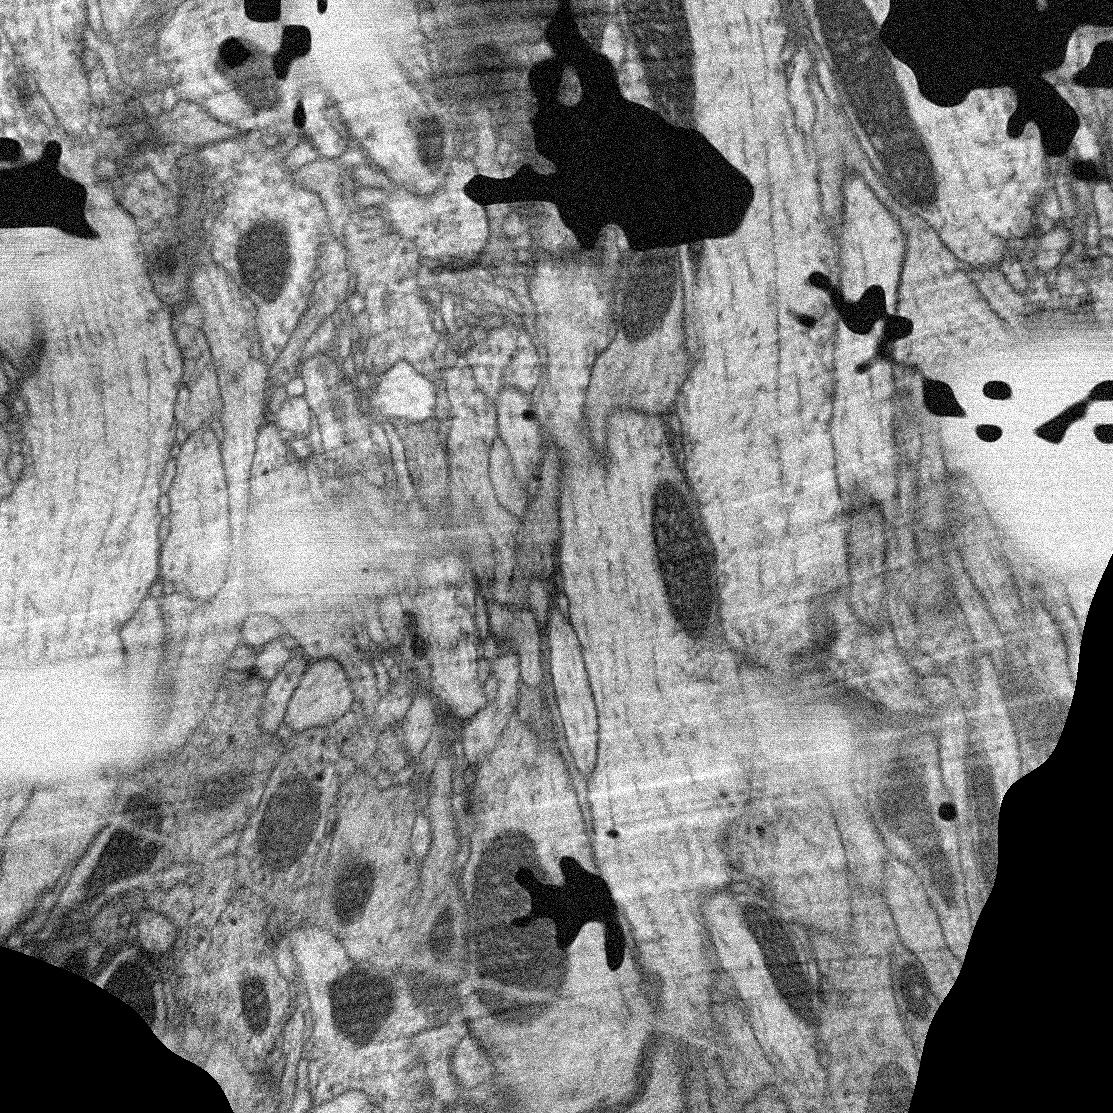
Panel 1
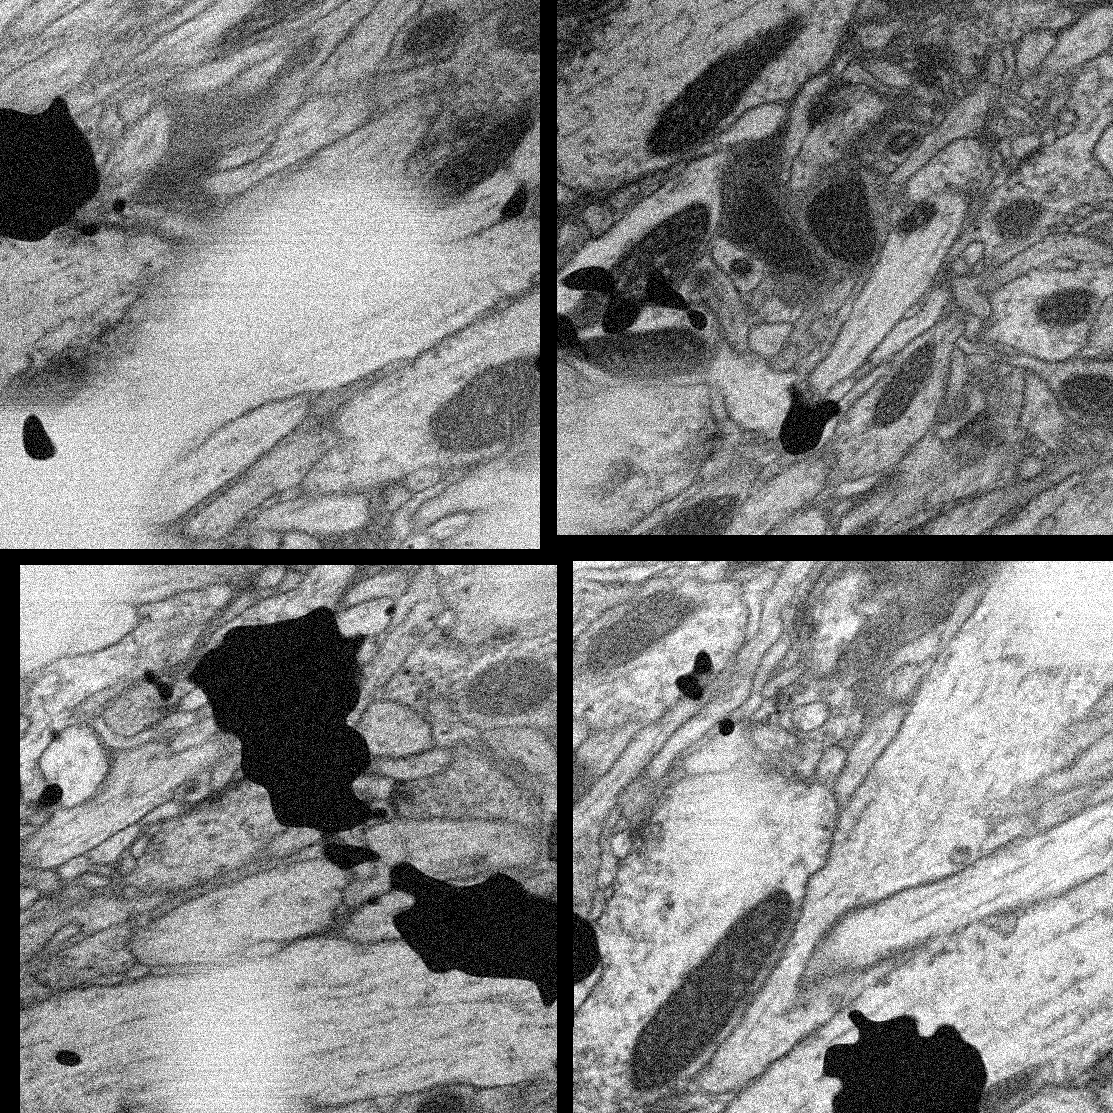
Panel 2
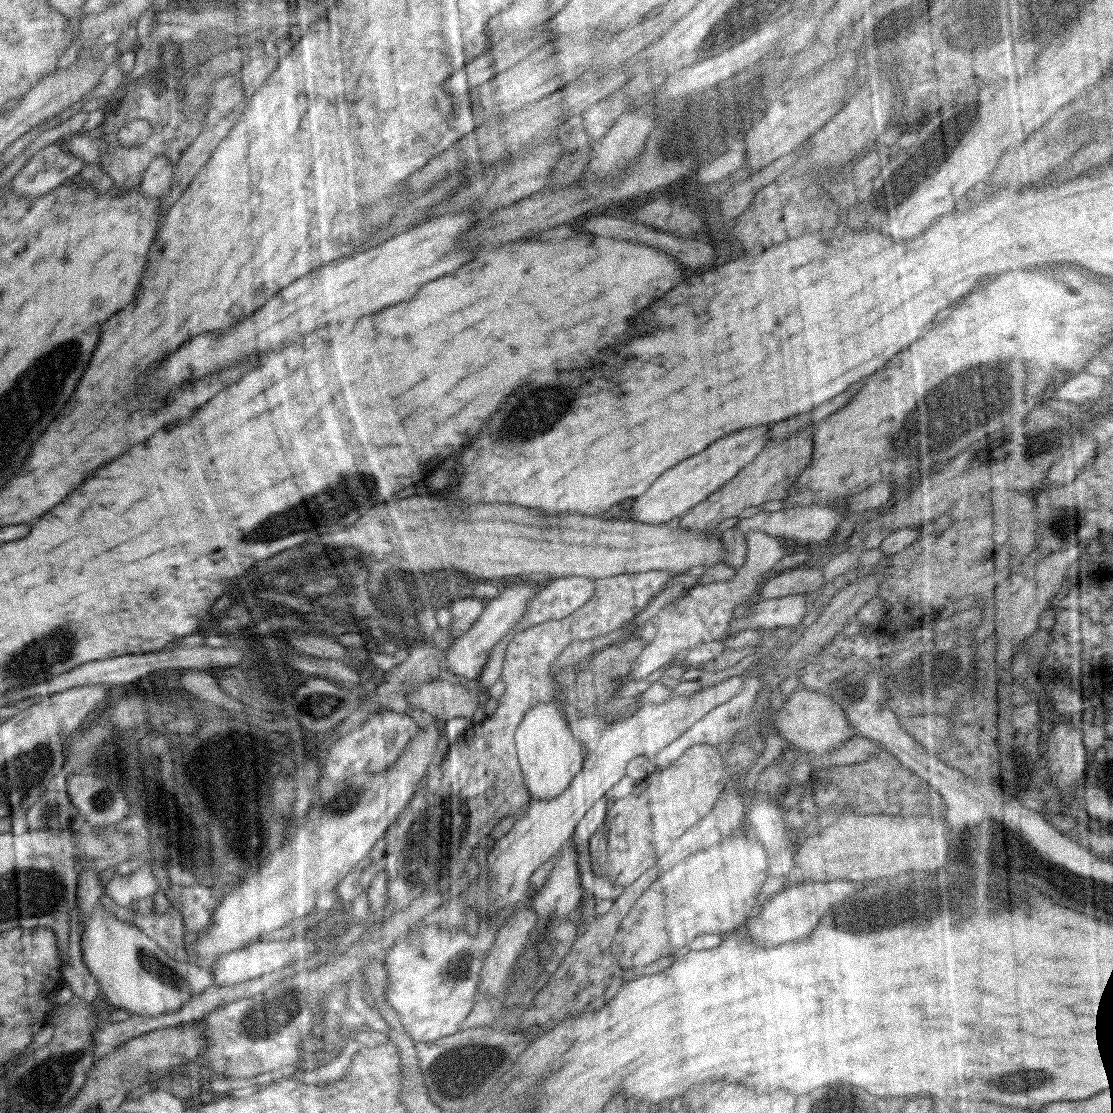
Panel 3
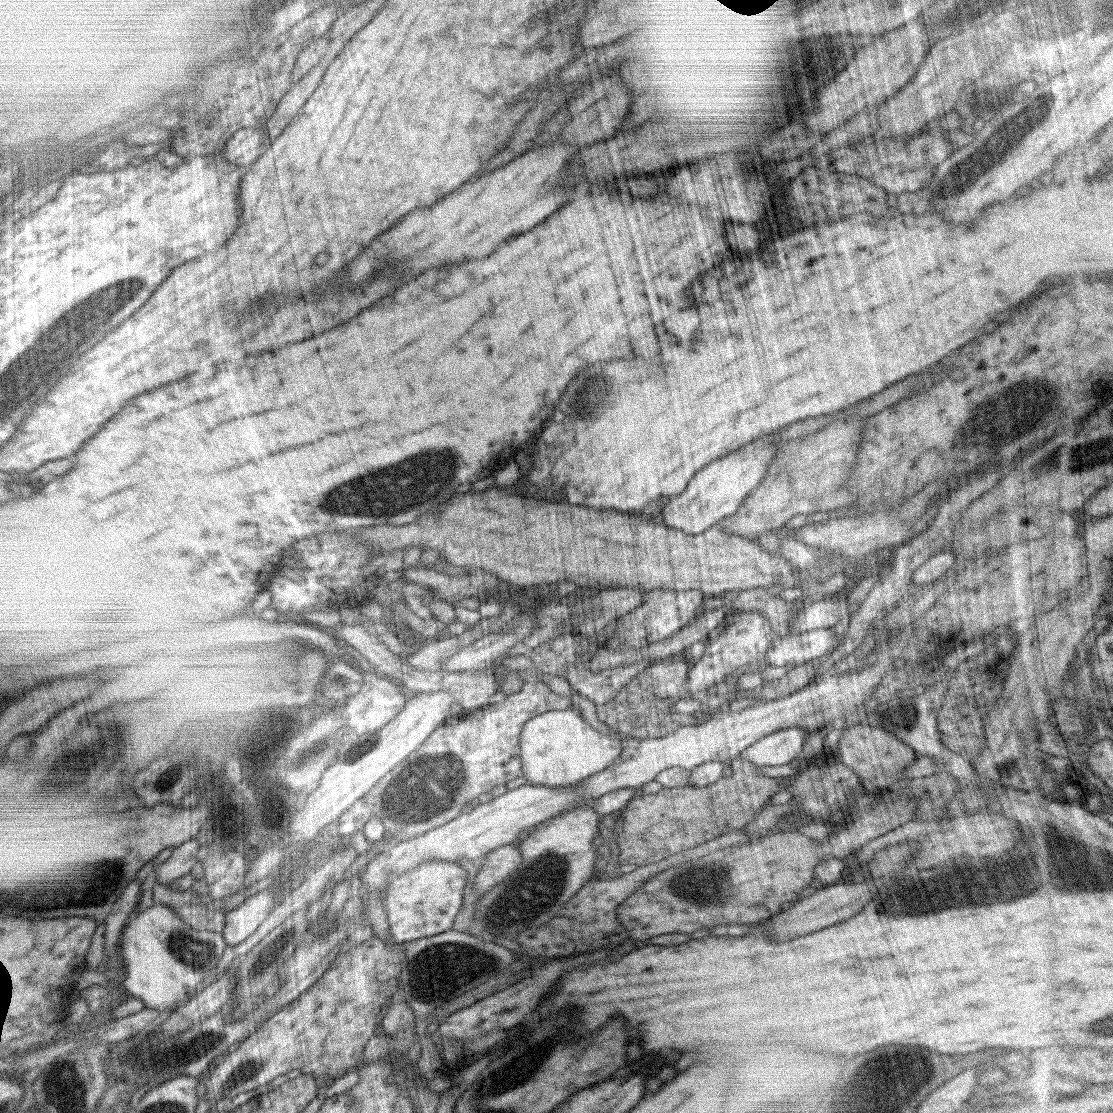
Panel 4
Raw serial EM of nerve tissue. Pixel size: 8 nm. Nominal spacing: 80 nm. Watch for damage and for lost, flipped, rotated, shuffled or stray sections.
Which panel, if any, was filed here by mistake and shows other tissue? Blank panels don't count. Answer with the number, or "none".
none

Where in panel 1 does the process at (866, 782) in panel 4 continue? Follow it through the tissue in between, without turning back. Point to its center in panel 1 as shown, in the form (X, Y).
(322, 696)

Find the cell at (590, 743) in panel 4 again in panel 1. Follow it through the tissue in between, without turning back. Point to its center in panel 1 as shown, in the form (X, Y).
(401, 392)

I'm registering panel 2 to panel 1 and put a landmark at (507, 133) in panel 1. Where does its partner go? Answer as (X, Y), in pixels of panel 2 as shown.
(872, 176)

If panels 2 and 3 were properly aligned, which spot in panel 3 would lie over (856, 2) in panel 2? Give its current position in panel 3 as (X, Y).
(230, 578)

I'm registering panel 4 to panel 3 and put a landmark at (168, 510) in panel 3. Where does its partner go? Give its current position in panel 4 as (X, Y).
(224, 459)

